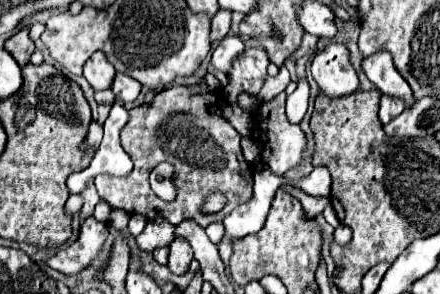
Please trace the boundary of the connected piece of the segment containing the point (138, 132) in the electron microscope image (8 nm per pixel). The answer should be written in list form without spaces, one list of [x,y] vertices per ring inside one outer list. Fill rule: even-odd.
[[[200,80],[192,86],[172,86],[154,96],[150,104],[142,104],[130,108],[130,120],[120,132],[122,148],[134,160],[134,170],[126,178],[112,176],[96,176],[94,186],[112,208],[124,208],[130,214],[140,214],[144,218],[164,216],[170,224],[180,224],[182,220],[193,219],[206,228],[210,222],[224,220],[228,212],[236,206],[248,202],[252,198],[252,164],[244,160],[240,148],[240,134],[234,126],[222,116],[222,100],[220,112],[214,112],[206,98],[218,98],[218,90],[210,90],[206,80]],[[160,162],[172,162],[176,168],[174,186],[176,198],[172,202],[160,200],[148,184],[148,174]],[[214,192],[220,192],[226,198],[226,204],[220,212],[204,214],[202,206],[206,198]]]

